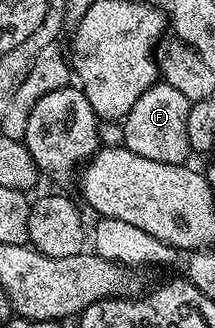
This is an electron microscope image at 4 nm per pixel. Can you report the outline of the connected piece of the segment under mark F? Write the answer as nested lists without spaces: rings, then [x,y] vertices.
[[[163,82],[151,84],[134,102],[134,106],[122,121],[124,127],[123,147],[142,158],[150,158],[154,162],[167,164],[184,164],[190,156],[188,139],[186,138],[186,114],[190,114],[192,104],[174,86]]]

